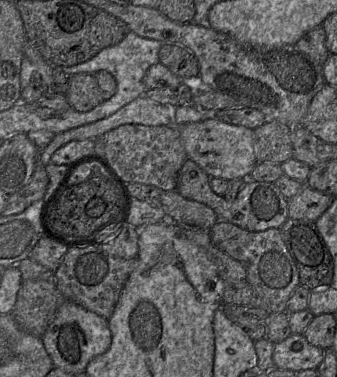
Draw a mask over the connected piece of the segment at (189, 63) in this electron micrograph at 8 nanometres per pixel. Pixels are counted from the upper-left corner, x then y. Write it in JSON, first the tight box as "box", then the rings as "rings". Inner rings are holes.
{"box":[159,43,199,79],"rings":[[[164,43],[159,50],[159,63],[182,79],[197,77],[199,62],[188,49],[172,43]]]}

